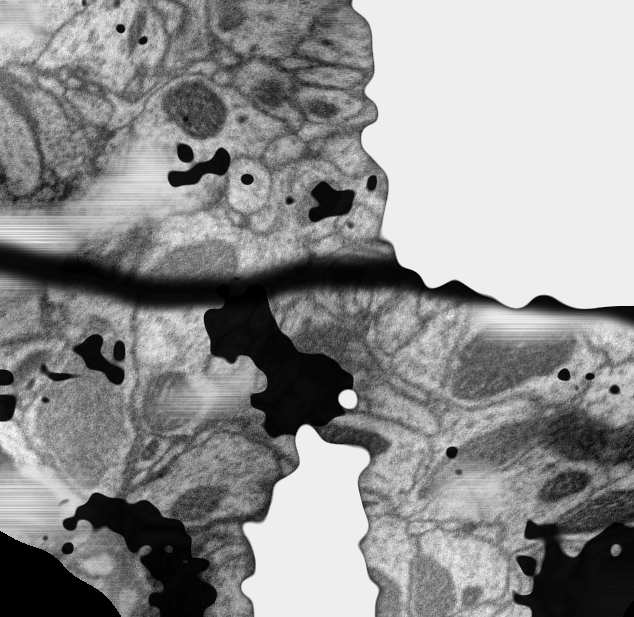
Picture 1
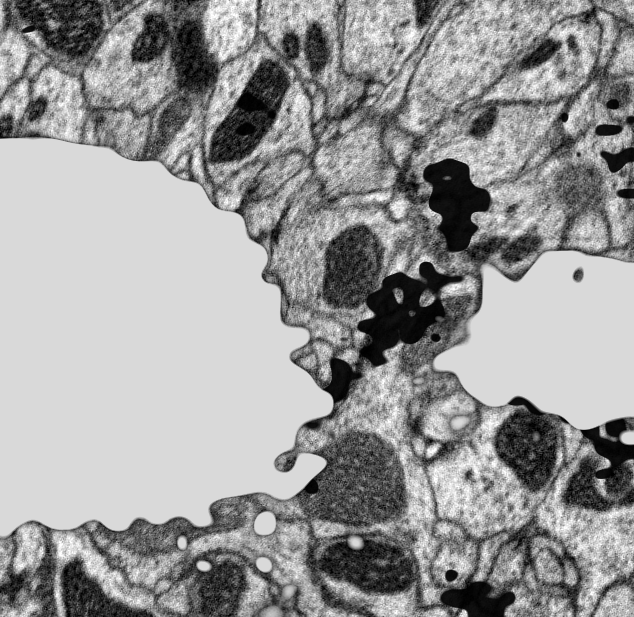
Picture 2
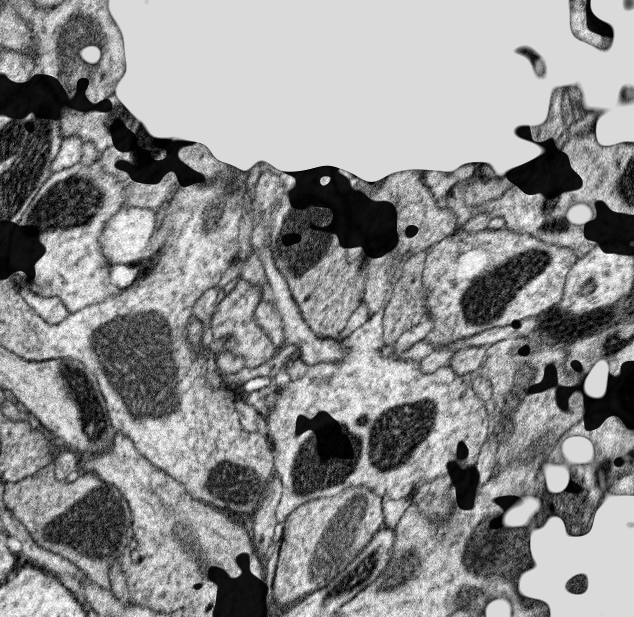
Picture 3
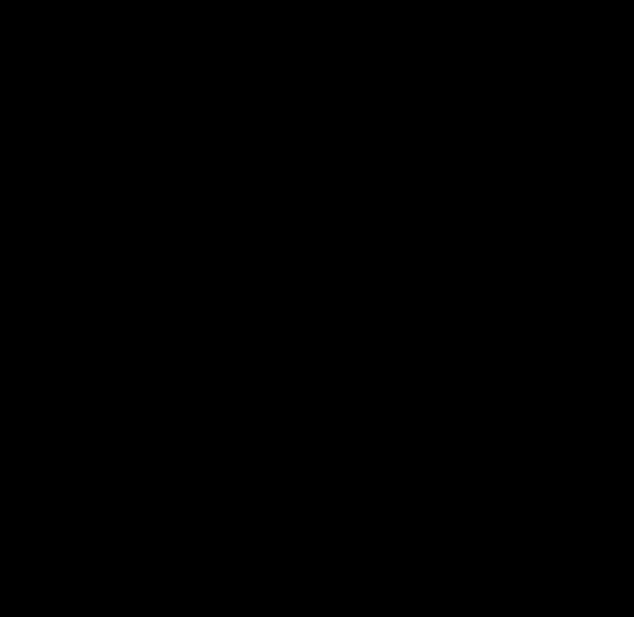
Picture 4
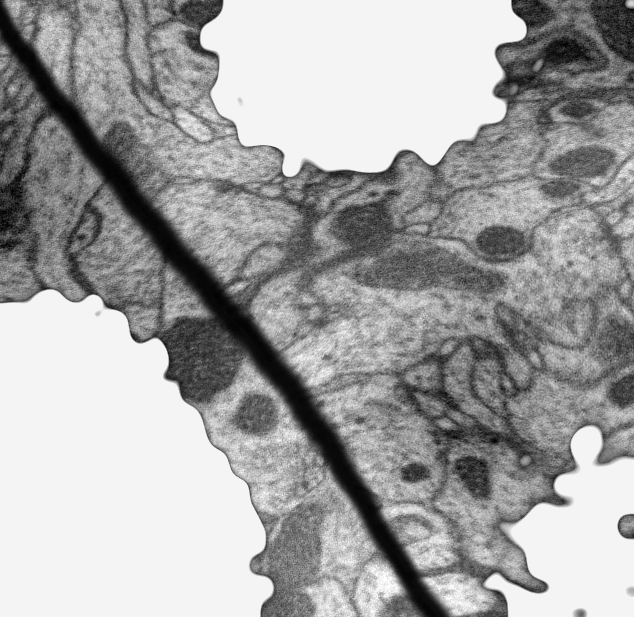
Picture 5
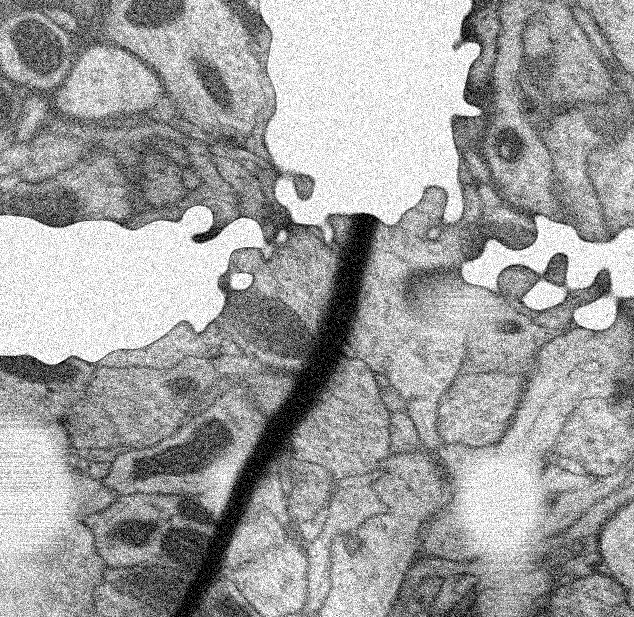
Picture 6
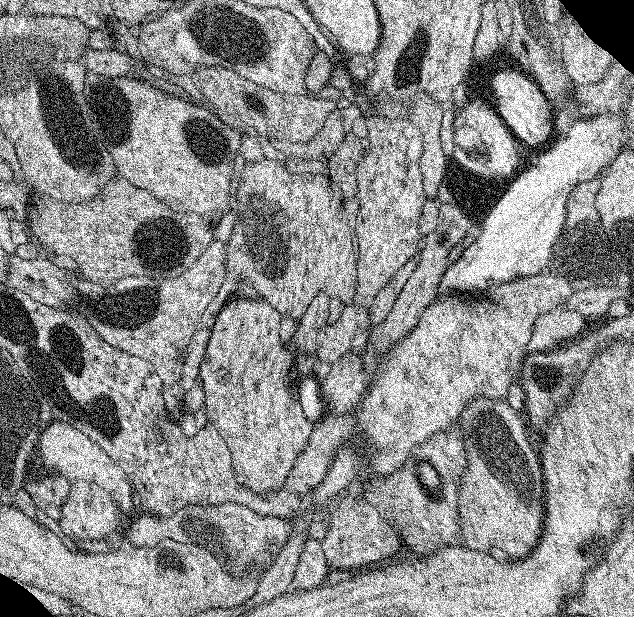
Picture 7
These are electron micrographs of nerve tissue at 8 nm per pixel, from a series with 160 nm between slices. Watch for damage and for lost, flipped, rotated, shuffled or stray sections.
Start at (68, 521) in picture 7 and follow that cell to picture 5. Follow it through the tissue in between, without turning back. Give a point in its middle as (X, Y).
(182, 57)

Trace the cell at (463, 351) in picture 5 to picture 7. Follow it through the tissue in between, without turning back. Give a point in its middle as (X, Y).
(324, 144)

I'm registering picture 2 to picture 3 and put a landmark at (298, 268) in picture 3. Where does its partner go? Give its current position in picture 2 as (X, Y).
(333, 300)

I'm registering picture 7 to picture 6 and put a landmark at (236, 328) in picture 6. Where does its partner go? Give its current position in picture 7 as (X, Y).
(244, 202)

